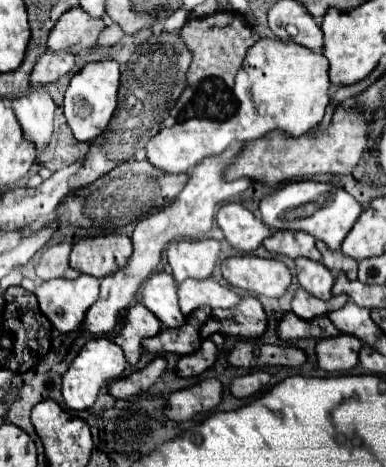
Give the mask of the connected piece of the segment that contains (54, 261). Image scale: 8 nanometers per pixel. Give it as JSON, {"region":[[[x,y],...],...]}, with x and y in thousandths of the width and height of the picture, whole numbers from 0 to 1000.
{"region":[[[153,518],[142,527],[127,527],[96,565],[96,591],[106,600],[132,600],[132,595],[199,595],[205,582],[194,582],[179,570],[179,540],[184,540],[184,518]]]}

